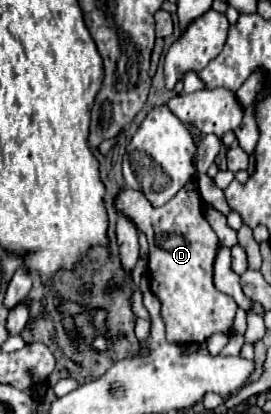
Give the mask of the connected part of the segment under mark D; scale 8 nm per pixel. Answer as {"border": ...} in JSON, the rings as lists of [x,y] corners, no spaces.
{"border":[[[190,181],[176,197],[162,207],[152,207],[150,201],[132,189],[118,195],[116,207],[132,217],[138,231],[146,233],[150,255],[150,291],[160,301],[160,315],[166,325],[168,343],[198,343],[202,345],[214,333],[228,335],[236,315],[236,301],[214,287],[214,259],[220,241],[210,223],[202,215],[202,197],[198,183]]]}

